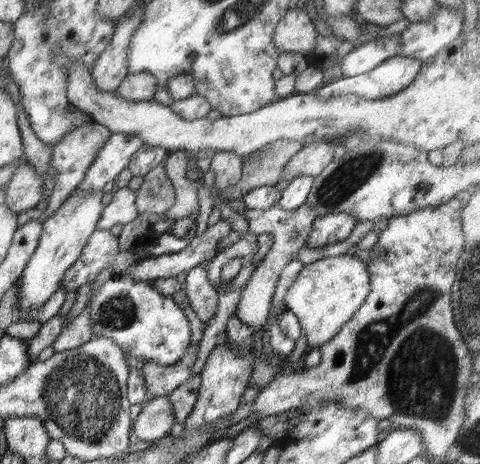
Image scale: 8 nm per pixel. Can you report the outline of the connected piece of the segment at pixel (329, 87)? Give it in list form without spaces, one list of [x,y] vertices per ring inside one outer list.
[[[398,55],[384,60],[384,63],[380,63],[368,73],[332,80],[318,88],[314,94],[322,99],[356,94],[364,99],[376,101],[408,87],[420,70],[420,61]]]

